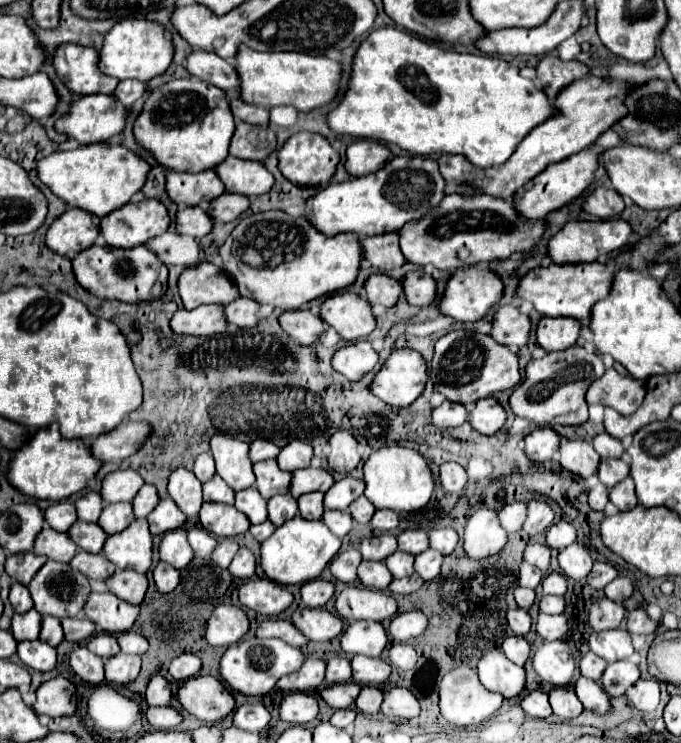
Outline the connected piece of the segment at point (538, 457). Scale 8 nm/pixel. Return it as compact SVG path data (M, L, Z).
M536 428L526 436L526 456L534 462L550 460L560 446L560 434L552 428Z

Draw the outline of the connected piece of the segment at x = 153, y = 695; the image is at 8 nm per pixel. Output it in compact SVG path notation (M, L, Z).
M152 676L146 688L146 702L150 706L168 706L170 698L172 698L170 682L162 676Z

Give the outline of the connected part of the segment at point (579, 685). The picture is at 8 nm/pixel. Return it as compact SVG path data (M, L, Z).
M578 678L574 684L574 690L586 710L596 712L596 714L610 712L610 700L598 682L588 680L588 678Z

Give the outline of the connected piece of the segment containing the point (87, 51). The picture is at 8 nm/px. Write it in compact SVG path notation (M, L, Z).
M60 44L54 50L52 66L58 78L66 84L72 94L110 94L118 84L116 78L102 74L96 66L98 52L90 46Z

